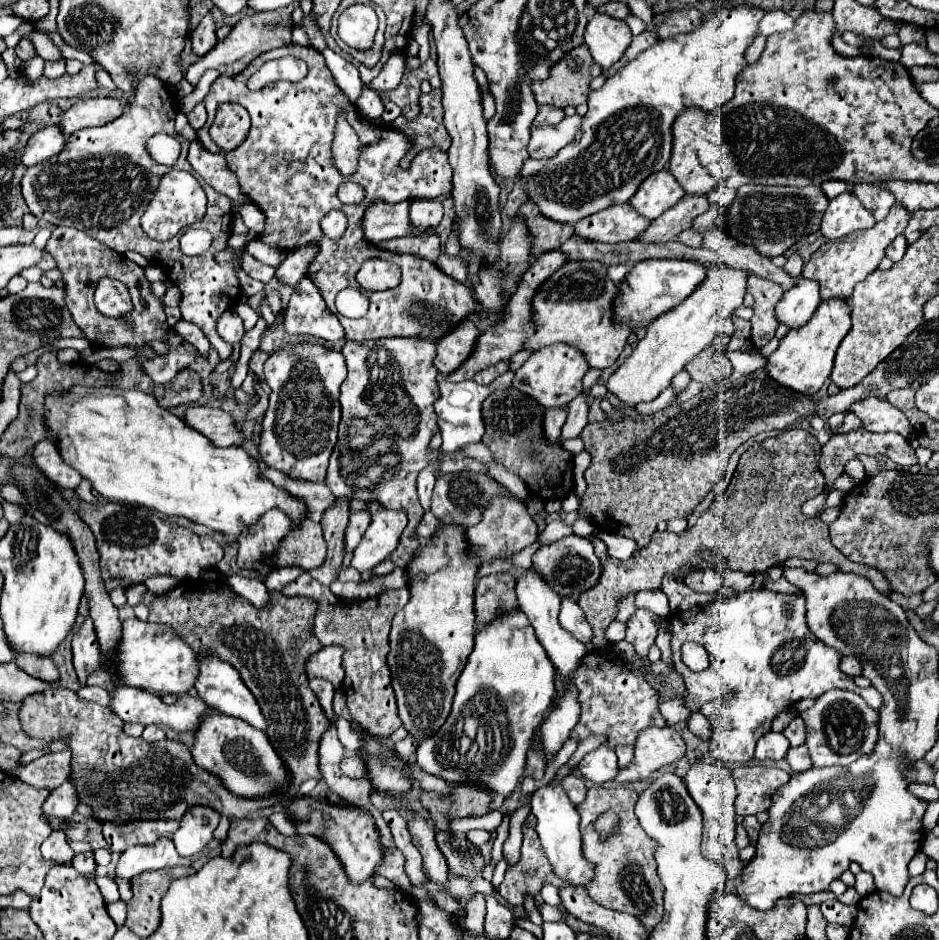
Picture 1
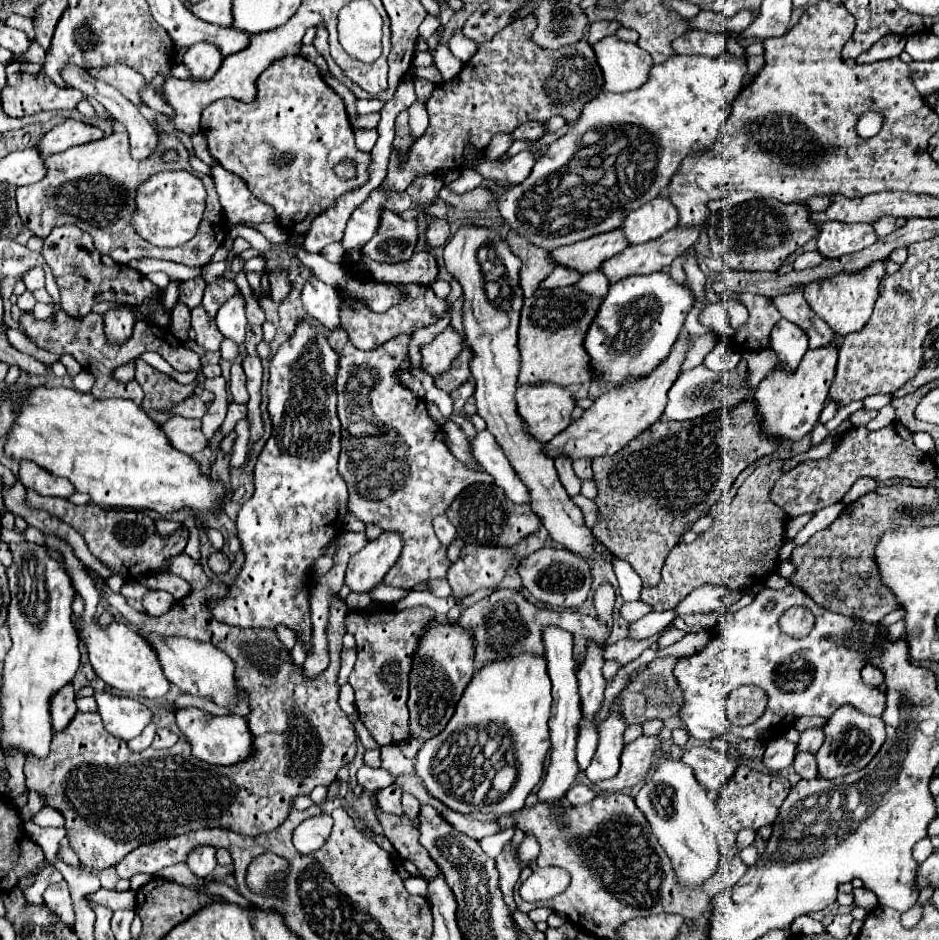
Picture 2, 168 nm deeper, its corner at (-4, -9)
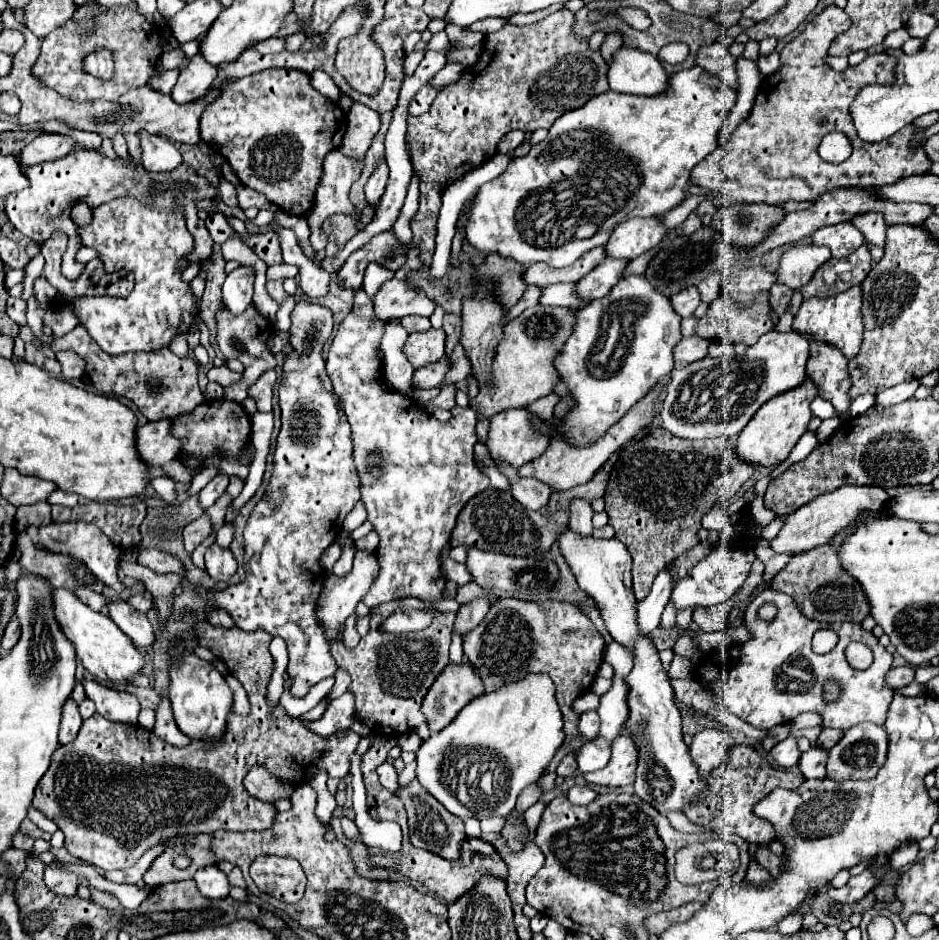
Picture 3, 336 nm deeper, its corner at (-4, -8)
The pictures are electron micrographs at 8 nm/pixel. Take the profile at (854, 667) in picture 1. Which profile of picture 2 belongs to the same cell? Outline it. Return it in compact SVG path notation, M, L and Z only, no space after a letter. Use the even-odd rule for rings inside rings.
M866 665L866 667L862 669L862 679L864 679L868 685L878 687L878 685L884 683L884 673L882 673L876 665Z

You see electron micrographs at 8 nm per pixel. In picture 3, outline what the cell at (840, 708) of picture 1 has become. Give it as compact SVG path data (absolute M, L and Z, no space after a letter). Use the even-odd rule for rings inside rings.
M854 724L850 726L842 740L838 740L838 744L834 744L834 748L828 750L828 764L826 764L826 772L828 778L832 780L870 780L876 776L876 772L880 770L880 766L886 760L886 730L882 726L876 724Z

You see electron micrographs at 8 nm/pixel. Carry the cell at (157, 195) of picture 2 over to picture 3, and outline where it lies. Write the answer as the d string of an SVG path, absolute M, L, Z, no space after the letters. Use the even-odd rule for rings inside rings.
M184 186L180 188L160 188L154 190L150 206L142 206L142 202L134 196L120 196L118 200L110 200L94 210L94 220L86 228L78 228L78 234L82 238L84 246L94 248L100 252L100 258L108 270L120 270L126 268L136 276L136 288L128 298L78 298L74 302L66 302L60 294L56 300L72 306L78 314L80 324L86 326L90 336L100 344L100 348L108 354L126 354L126 352L138 352L138 350L158 350L162 346L168 346L170 340L186 332L194 320L196 312L196 300L190 292L190 286L180 280L180 274L176 274L176 264L186 258L186 254L192 252L194 240L192 234L186 228L186 220L178 202L178 196L184 196Z

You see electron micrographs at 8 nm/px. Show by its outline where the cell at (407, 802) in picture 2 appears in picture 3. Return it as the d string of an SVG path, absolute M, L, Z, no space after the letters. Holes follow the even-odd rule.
M416 760L410 764L406 764L404 770L399 773L399 784L401 786L408 786L410 782L416 778Z

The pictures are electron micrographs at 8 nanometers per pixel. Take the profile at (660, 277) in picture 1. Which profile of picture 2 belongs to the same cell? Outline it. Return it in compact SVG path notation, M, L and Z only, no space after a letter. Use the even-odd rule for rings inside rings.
M664 271L634 275L626 281L610 285L610 291L604 297L584 339L592 375L604 379L612 387L620 387L630 379L642 379L650 375L668 357L684 327L690 307L692 291L678 285Z

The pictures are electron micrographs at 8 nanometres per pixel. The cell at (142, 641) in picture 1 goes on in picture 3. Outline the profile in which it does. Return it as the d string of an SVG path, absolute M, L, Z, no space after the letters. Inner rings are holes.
M56 590L54 592L54 614L58 624L62 624L62 632L68 640L76 646L76 656L80 658L82 666L100 680L110 682L124 682L130 684L134 676L140 676L146 662L142 652L130 642L130 638L108 618L104 612L94 612L90 606L82 604L74 592L70 590Z

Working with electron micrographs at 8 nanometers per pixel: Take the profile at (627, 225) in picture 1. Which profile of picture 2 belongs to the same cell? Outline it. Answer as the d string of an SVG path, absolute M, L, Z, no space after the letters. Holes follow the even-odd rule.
M622 229L602 233L598 237L590 237L586 241L574 243L574 245L564 245L554 251L550 251L550 261L554 265L574 269L580 275L590 273L600 269L602 261L618 255L622 249L626 249L626 239L622 237Z

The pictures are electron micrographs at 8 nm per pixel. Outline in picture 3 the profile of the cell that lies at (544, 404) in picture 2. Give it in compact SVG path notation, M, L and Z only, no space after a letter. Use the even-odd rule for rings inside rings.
M510 408L490 418L488 452L494 460L506 460L520 468L522 464L538 458L550 444L546 432L538 432L532 422L532 412L522 408Z

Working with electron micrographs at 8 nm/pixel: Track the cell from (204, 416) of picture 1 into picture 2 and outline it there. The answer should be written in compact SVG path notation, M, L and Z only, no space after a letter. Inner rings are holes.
M170 417L166 423L160 425L164 435L168 437L170 445L180 453L194 455L208 447L204 433L200 431L198 419L184 419L184 417Z

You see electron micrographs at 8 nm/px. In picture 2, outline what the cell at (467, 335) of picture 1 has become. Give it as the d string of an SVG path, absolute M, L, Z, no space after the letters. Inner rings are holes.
M446 327L442 333L434 337L432 343L420 347L424 371L430 373L432 377L444 373L450 367L450 361L460 353L460 349L462 337L452 327Z

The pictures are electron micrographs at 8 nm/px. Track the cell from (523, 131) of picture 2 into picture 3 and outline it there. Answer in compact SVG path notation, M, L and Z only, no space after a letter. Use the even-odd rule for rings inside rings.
M508 132L508 134L500 140L500 144L498 144L498 152L500 152L500 154L506 154L506 152L518 148L520 142L524 142L524 140L526 140L526 134L524 134L524 132Z

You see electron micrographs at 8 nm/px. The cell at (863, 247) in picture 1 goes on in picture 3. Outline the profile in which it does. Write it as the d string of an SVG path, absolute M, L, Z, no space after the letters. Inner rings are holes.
M858 284L858 288L850 288L850 292L840 292L838 296L828 296L828 298L814 296L814 298L804 300L794 318L792 328L800 334L810 332L818 340L832 342L842 350L842 354L846 358L854 358L858 354L860 342L862 342L862 332L864 332L860 310L862 310L862 286Z

